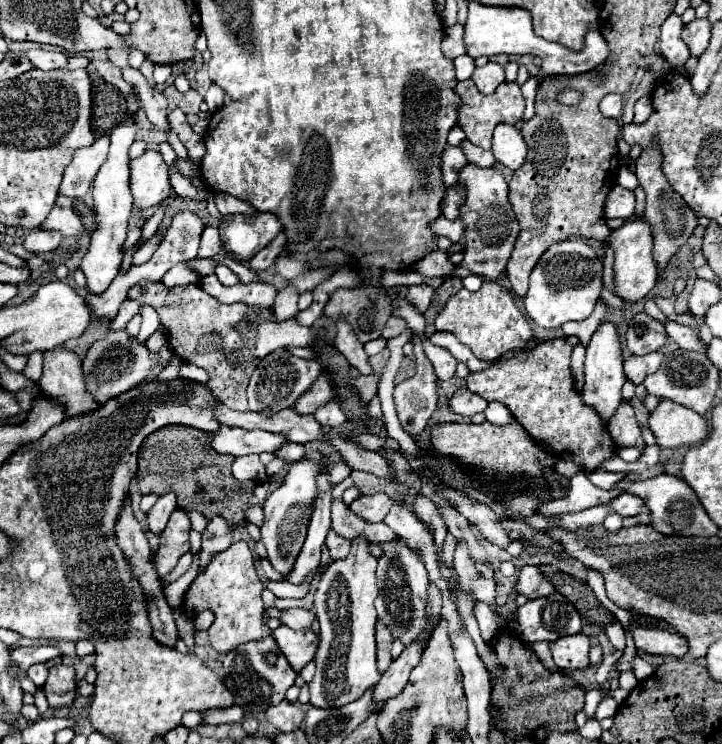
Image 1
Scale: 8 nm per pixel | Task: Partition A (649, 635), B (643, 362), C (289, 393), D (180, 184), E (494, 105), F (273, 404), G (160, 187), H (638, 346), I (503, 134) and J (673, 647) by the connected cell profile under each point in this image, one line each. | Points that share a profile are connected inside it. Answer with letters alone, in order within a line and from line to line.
A J
B
C F
D
E
G
H
I

